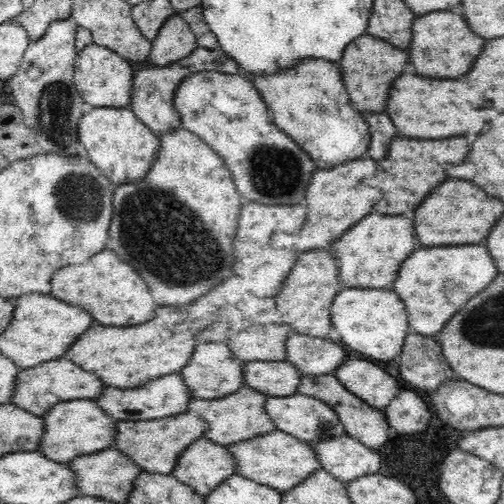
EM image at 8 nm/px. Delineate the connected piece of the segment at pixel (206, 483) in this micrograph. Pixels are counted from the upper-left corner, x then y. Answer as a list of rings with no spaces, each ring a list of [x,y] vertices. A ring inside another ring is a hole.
[[[208,438],[194,440],[178,456],[177,463],[171,472],[182,484],[189,486],[194,492],[206,496],[213,488],[216,488],[223,480],[229,478],[235,472],[234,457],[227,451],[226,445],[216,444]]]

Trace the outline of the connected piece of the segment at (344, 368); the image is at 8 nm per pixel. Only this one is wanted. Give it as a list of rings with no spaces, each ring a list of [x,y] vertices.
[[[348,357],[335,368],[333,374],[346,390],[377,409],[384,409],[402,390],[398,380],[372,360]]]

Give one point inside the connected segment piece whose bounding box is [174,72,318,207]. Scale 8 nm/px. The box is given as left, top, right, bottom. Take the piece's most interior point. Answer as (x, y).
(226, 111)

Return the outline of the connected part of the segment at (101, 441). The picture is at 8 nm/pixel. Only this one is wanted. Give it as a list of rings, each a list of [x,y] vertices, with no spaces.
[[[92,399],[57,402],[42,416],[43,435],[37,451],[58,463],[67,463],[74,457],[92,454],[112,446],[116,421],[110,418]]]

